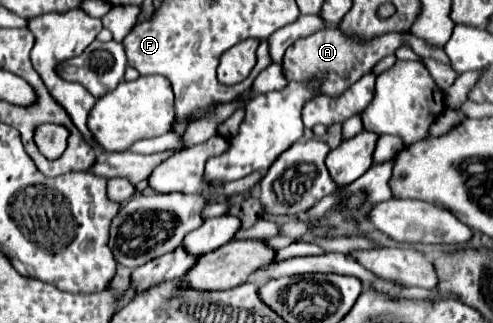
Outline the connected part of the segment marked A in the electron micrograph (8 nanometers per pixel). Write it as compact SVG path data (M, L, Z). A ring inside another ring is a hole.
M322 30L316 32L314 36L302 38L298 42L294 42L290 46L290 50L286 50L284 56L284 74L288 80L294 82L306 82L306 80L314 80L314 78L322 78L322 94L326 96L340 96L344 90L348 90L348 86L352 86L360 76L368 74L384 56L394 54L398 48L408 46L412 48L418 56L424 58L432 58L436 62L442 62L446 66L450 66L450 60L444 52L444 48L440 46L430 46L426 40L414 36L414 34L384 34L380 38L374 38L372 42L358 42L352 40L348 36L344 36L340 30Z

